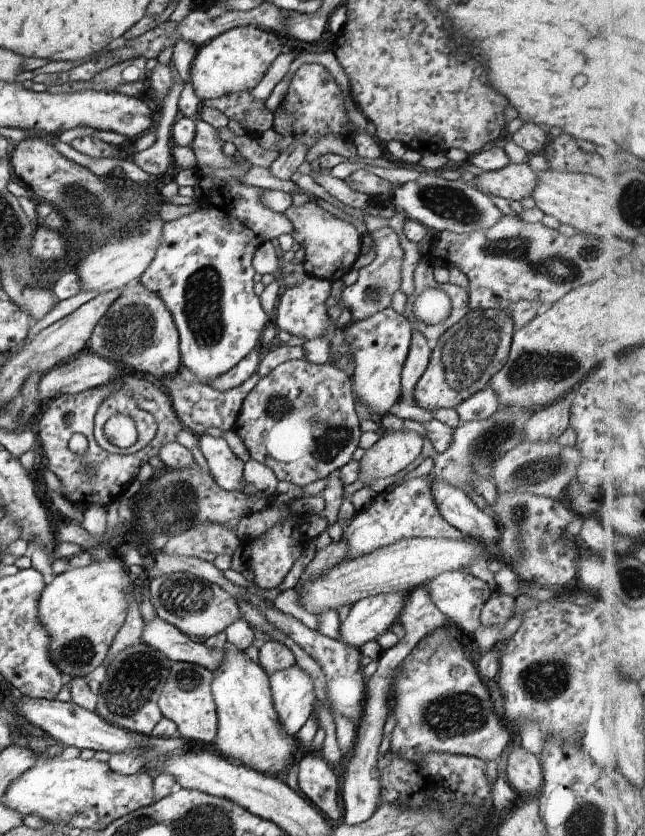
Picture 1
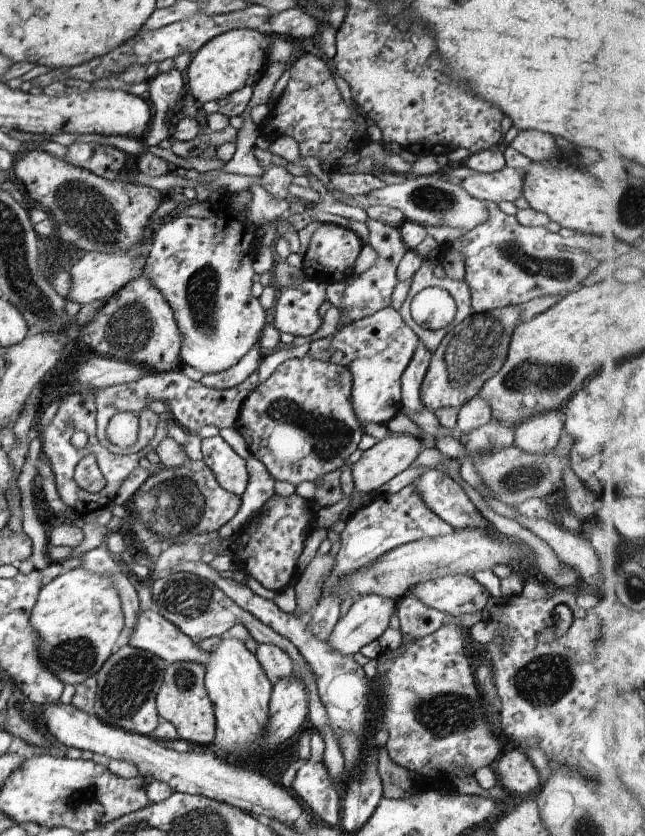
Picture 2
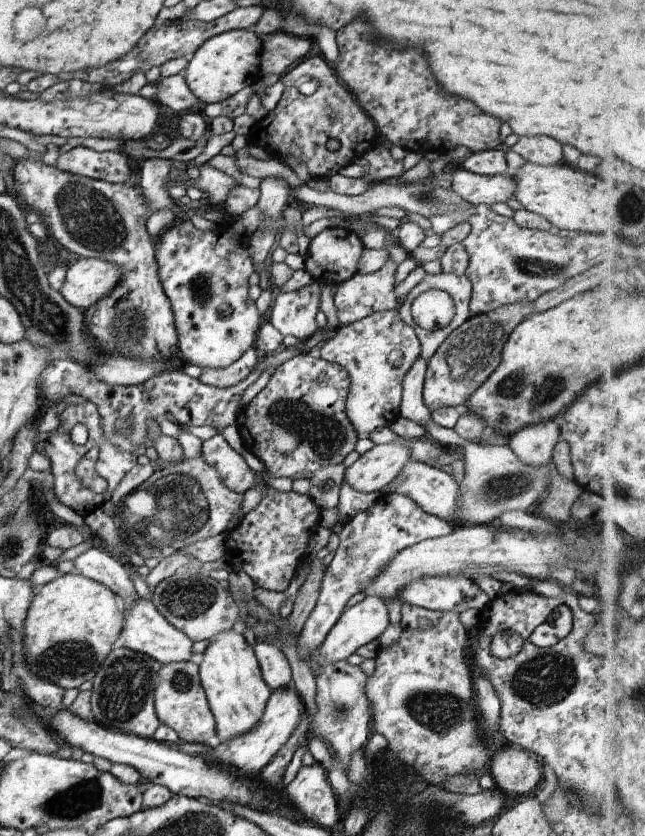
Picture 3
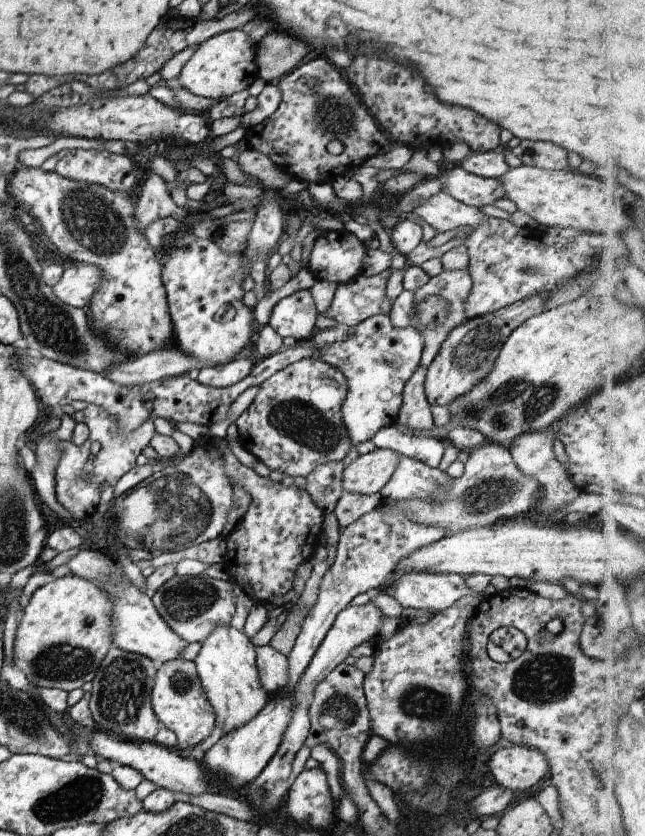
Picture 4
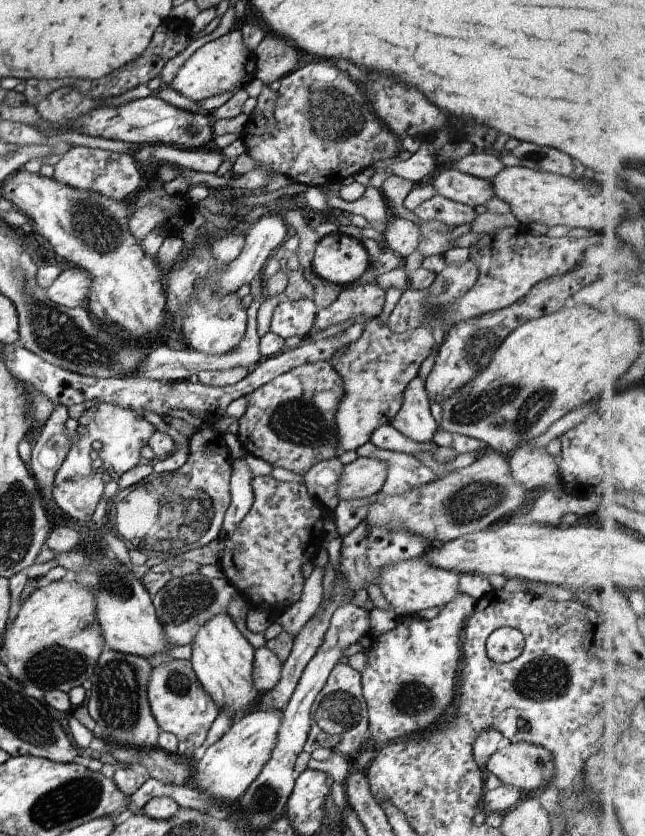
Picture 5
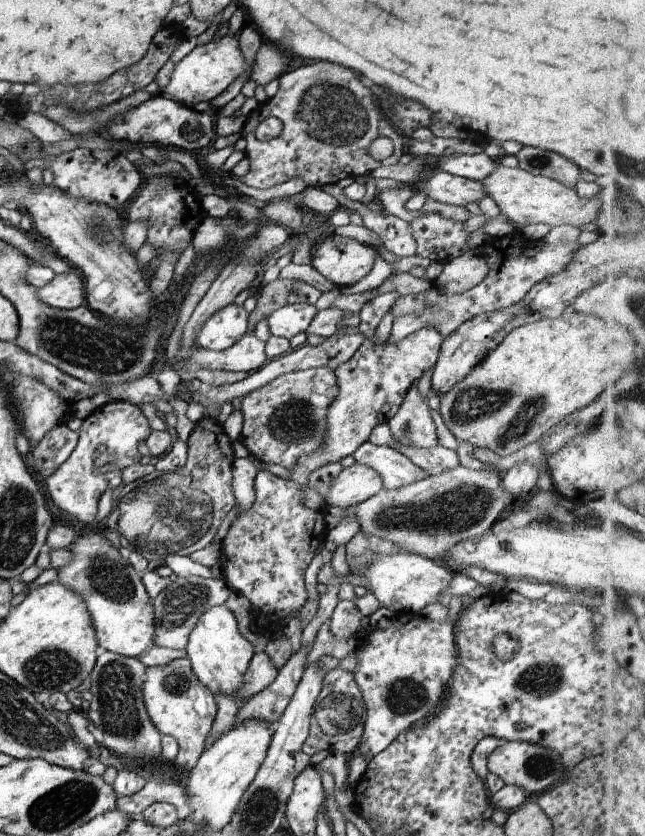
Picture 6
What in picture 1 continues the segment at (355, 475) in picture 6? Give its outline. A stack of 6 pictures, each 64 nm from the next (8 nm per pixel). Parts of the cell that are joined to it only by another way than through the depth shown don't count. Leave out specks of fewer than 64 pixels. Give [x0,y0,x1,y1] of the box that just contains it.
[358,430,424,486]

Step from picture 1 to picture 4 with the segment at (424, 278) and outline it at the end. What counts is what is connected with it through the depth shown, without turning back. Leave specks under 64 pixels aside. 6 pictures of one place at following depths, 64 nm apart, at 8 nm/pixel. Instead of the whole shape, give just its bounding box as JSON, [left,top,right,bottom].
[410,268,472,372]

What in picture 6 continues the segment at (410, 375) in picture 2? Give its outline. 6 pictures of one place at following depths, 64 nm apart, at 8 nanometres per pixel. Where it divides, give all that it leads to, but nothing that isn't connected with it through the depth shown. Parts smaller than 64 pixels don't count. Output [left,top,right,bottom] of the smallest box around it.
[387,383,438,448]

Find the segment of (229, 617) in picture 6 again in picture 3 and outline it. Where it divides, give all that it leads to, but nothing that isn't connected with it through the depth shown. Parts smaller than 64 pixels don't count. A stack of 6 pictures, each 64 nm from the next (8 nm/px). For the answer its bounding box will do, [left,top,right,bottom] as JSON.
[198,632,273,742]

